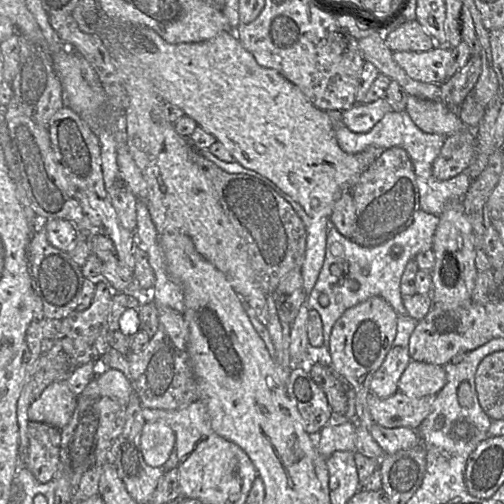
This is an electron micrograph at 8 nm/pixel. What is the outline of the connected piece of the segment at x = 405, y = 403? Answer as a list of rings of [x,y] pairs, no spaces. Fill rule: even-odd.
[[[402,392],[381,399],[373,393],[367,396],[367,405],[374,422],[385,428],[407,427],[417,429],[433,411],[435,395],[409,397]]]

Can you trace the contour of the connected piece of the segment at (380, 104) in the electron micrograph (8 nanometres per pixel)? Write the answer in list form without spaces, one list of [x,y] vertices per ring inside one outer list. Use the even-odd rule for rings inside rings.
[[[385,97],[369,104],[353,105],[342,112],[342,119],[352,132],[366,133],[391,111],[393,109]]]

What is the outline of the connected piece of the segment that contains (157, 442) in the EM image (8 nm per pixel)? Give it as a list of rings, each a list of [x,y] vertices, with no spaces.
[[[146,422],[140,438],[144,461],[151,467],[163,468],[175,449],[174,431],[165,422]]]

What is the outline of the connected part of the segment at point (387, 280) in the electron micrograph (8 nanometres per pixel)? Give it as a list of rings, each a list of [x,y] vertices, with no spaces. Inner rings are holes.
[[[420,211],[404,231],[373,248],[363,247],[352,239],[344,237],[335,227],[330,227],[327,233],[324,262],[317,281],[308,293],[305,302],[309,310],[319,313],[323,325],[324,344],[320,349],[312,349],[311,362],[316,362],[317,359],[327,361],[327,347],[335,322],[346,310],[372,296],[384,298],[398,315],[397,333],[393,345],[408,347],[410,336],[418,320],[409,316],[403,305],[403,295],[400,291],[401,277],[409,261],[413,260],[417,254],[432,249],[439,223],[440,216]],[[333,243],[341,245],[341,254],[332,255]]]

